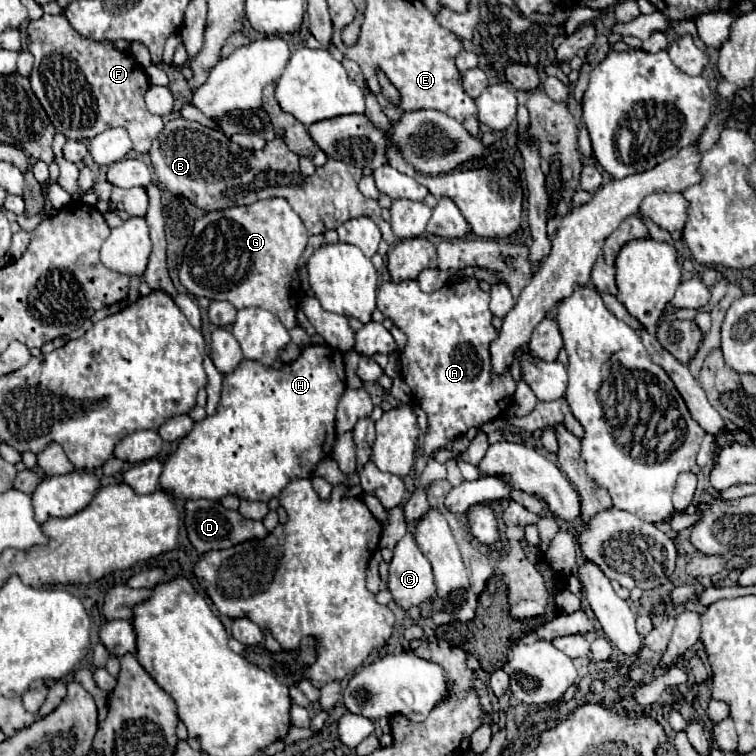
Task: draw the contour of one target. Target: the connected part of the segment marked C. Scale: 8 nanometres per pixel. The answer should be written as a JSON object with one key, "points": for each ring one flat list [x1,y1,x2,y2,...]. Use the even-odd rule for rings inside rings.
{"points":[[407,531,393,547,387,587,393,595,395,605,401,609,419,605,435,595,435,577,431,563,417,547,411,531]]}

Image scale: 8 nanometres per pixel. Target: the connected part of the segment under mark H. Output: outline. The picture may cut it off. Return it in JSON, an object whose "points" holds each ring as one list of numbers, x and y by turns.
{"points":[[303,345,301,347,301,355,299,359,273,369,273,365,265,365,265,363,251,363,249,359,243,359,239,363,239,367,231,373,231,375,223,375,223,389,221,389,221,399,217,405,217,411,213,415,207,415,205,419,197,421,193,425,193,429,181,439,177,451,165,461,165,469,161,473,159,479,159,487,165,489,167,493,181,497,181,499,209,499,209,501,219,501,225,495,237,495,239,499,247,499,247,501,263,501,267,503,273,497,279,497,281,491,287,487,289,481,293,479,309,479,313,477,313,471,317,469,317,465,325,459,331,457,333,453,333,445,335,445,335,409,337,403,341,399,345,391,345,363,343,363,343,353,331,345]]}

